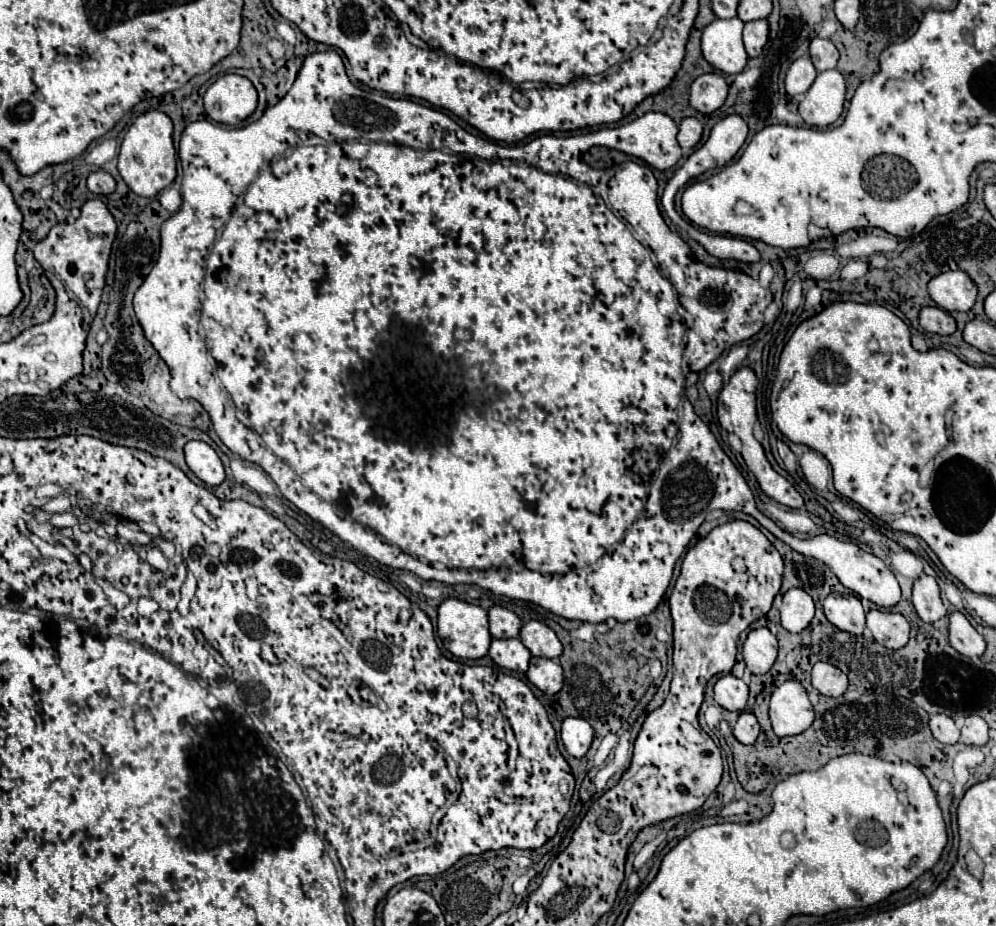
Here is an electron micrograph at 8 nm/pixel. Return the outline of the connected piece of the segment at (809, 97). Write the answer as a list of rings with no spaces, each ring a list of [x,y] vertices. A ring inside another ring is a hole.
[[[838,70],[820,72],[798,104],[798,114],[810,126],[826,128],[834,124],[844,108],[846,82]]]

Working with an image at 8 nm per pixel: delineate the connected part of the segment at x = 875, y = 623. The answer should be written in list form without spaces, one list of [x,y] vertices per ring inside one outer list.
[[[874,608],[866,614],[866,626],[870,628],[874,640],[890,650],[898,650],[908,644],[910,624],[902,614]]]

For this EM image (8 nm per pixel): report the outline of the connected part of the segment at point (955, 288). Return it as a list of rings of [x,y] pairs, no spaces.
[[[962,270],[942,272],[928,282],[928,294],[942,310],[966,312],[974,306],[976,284]]]

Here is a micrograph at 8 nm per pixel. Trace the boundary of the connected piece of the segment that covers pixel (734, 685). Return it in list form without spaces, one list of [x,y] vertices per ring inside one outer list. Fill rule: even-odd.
[[[726,674],[714,684],[714,700],[726,710],[740,712],[748,702],[748,686],[744,684],[744,680]]]

